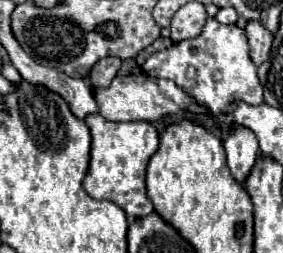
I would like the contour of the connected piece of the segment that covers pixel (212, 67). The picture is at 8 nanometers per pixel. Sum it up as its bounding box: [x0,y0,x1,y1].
[142,17,264,113]

